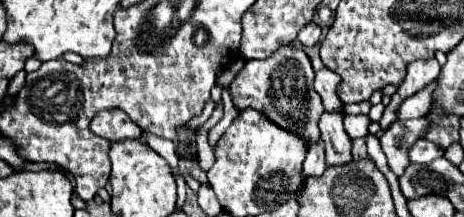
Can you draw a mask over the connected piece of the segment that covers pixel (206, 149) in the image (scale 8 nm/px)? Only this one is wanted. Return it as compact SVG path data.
M217 102L215 110L213 110L213 116L211 116L211 118L199 128L199 132L197 132L197 148L199 148L197 160L199 160L199 168L205 170L205 172L207 172L207 170L213 166L213 162L215 162L213 150L211 150L211 146L209 146L209 142L207 142L207 132L209 132L221 118L223 118L223 104Z

